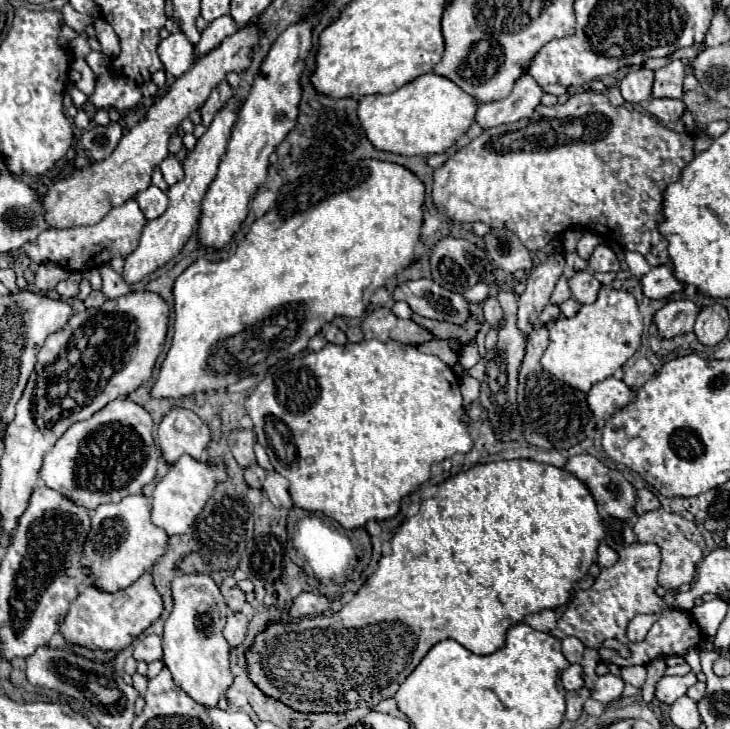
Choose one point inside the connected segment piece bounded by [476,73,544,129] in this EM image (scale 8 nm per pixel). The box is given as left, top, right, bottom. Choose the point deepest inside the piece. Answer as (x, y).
(526, 94)

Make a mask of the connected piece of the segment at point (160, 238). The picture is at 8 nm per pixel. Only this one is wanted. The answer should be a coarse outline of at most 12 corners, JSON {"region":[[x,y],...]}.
{"region":[[230,97],[182,163],[170,205],[124,261],[128,285],[182,251],[226,153],[240,99]]}

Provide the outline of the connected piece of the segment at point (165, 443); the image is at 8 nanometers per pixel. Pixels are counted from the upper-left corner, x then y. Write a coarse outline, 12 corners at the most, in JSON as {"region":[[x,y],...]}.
{"region":[[172,407],[158,425],[166,463],[202,459],[210,429],[194,411]]}

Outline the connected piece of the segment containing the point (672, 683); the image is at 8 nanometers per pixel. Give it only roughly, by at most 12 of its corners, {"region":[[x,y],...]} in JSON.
{"region":[[696,675],[668,677],[656,685],[656,699],[672,705],[694,683]]}

